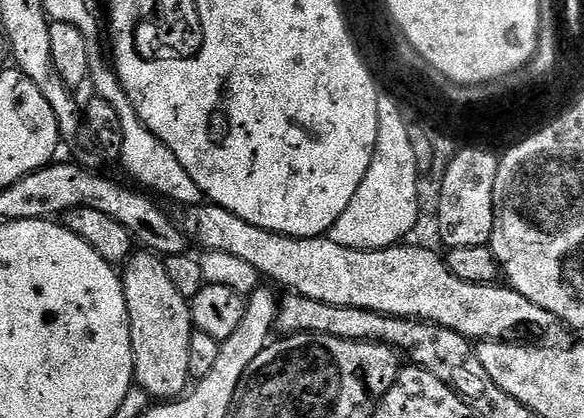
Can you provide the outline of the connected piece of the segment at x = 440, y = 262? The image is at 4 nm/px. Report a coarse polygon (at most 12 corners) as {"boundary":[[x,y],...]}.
{"boundary":[[213,204],[180,225],[317,302],[471,340],[552,312],[426,246],[290,238]]}

